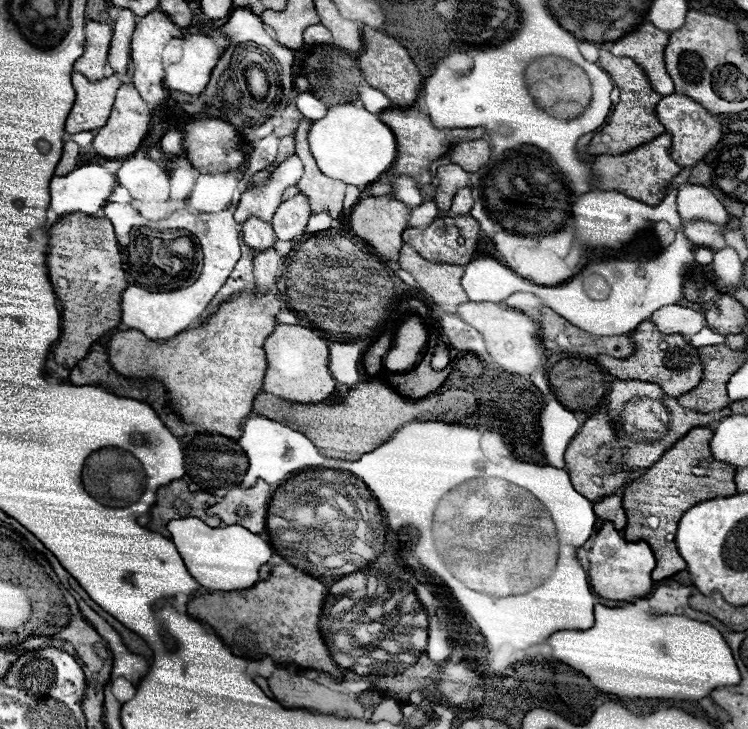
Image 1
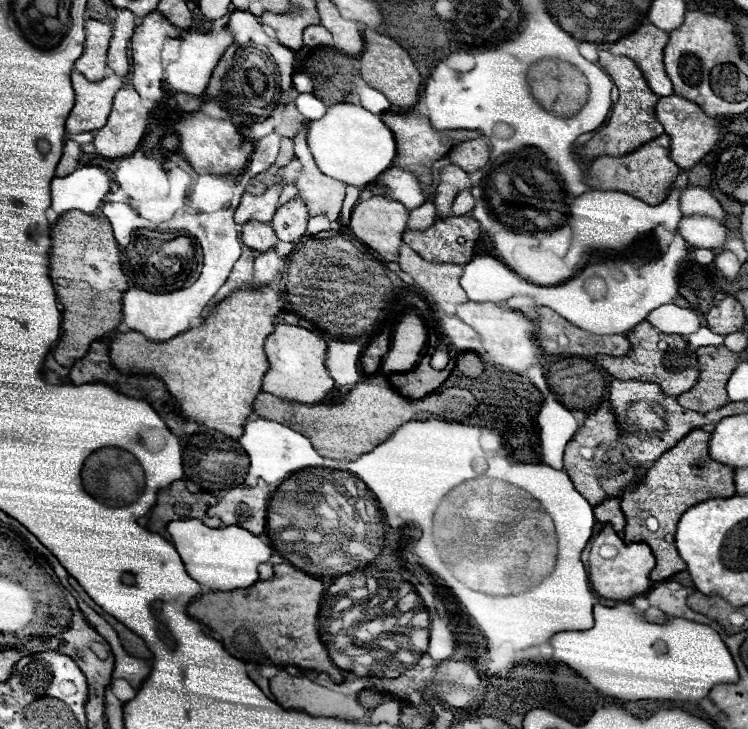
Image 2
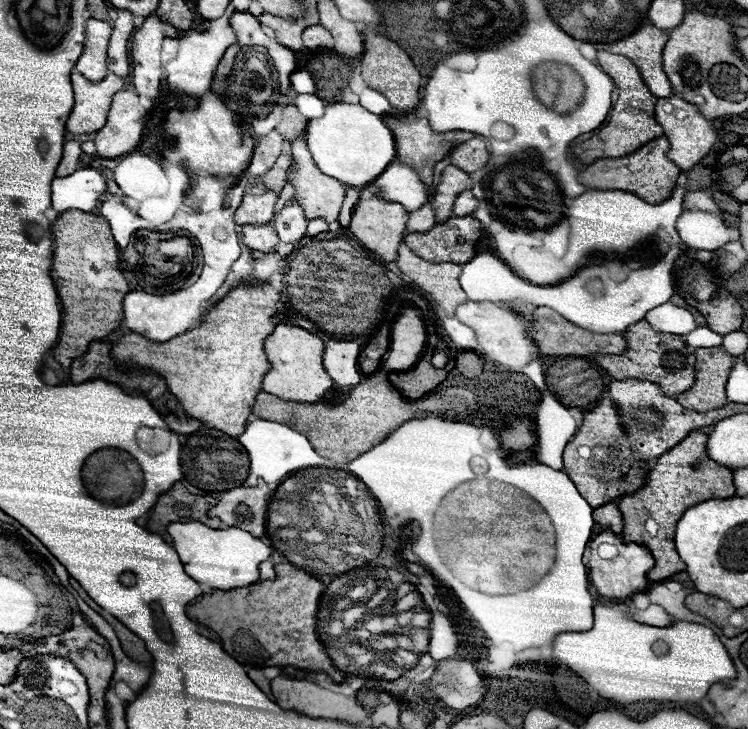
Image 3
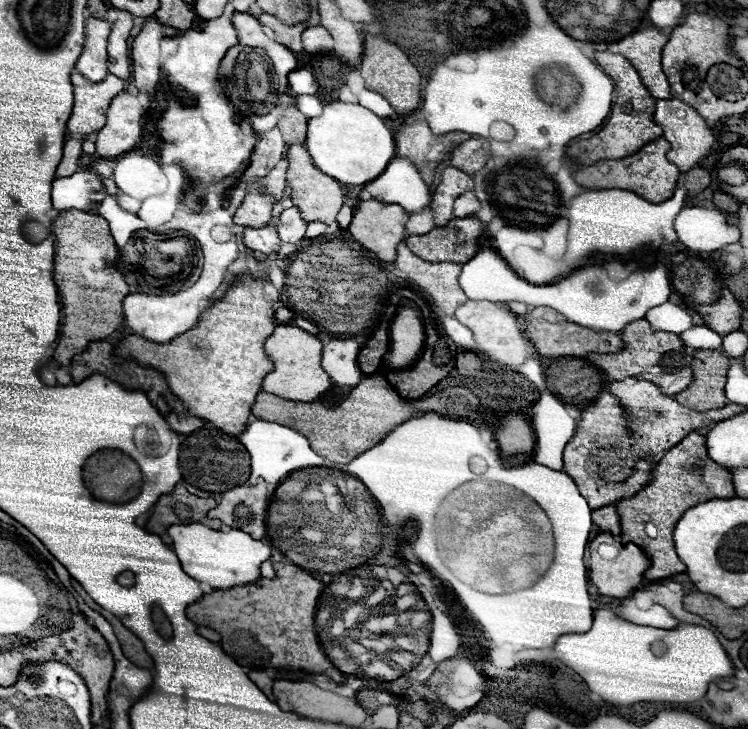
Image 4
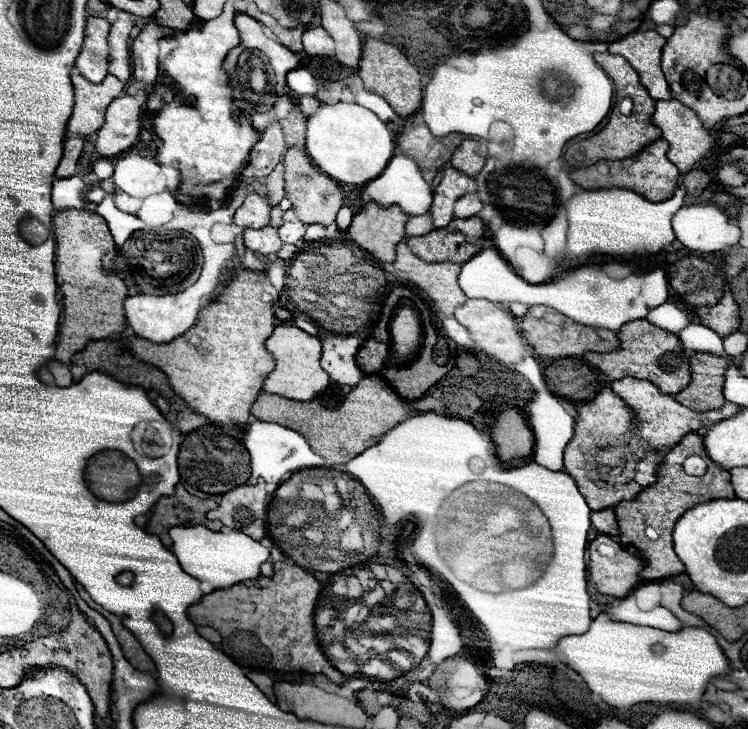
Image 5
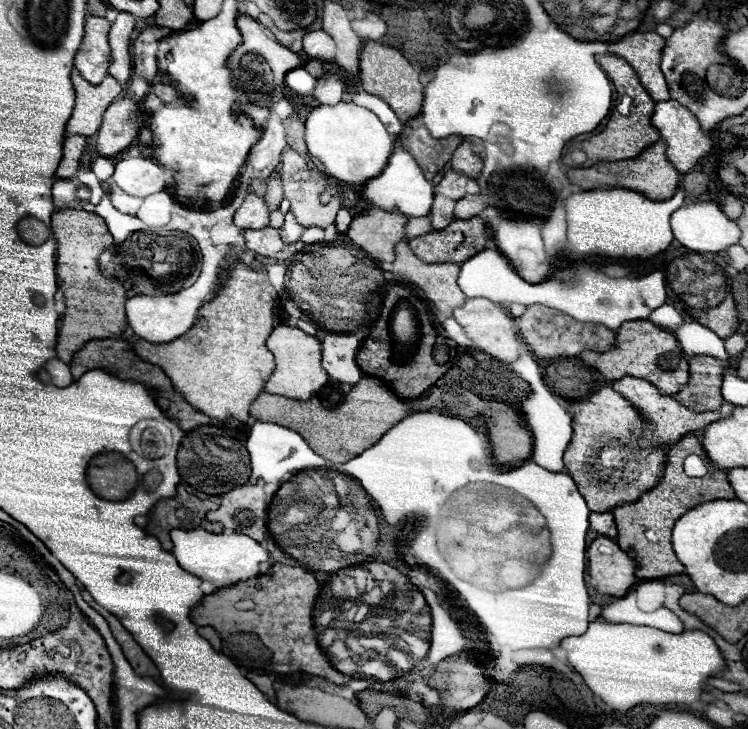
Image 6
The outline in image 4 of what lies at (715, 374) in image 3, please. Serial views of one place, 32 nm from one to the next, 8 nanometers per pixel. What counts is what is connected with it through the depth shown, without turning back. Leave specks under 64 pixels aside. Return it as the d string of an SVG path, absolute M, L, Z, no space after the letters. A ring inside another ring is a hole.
M696 350L694 352L694 380L674 398L696 412L708 412L726 406L724 386L730 368L730 356L722 350Z

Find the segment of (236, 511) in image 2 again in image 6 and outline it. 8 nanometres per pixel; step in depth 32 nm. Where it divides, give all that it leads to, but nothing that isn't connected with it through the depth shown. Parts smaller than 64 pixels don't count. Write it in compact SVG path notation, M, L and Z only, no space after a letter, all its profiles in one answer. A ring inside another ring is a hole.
M264 482L254 486L238 486L222 496L220 508L208 512L208 520L222 522L224 528L262 542L268 536L266 508Z

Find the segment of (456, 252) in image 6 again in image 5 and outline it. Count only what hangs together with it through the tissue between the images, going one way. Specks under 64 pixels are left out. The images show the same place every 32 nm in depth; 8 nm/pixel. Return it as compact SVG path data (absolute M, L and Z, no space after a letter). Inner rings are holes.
M454 218L446 228L408 238L408 246L418 258L424 258L426 262L462 264L482 250L482 234L484 224L480 218Z

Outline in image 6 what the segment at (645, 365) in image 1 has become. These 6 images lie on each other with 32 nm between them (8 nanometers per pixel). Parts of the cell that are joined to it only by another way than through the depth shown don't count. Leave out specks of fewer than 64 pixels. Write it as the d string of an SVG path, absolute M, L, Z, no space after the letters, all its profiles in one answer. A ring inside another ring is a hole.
M634 320L620 326L616 332L616 346L610 352L582 352L580 358L588 364L600 370L610 380L620 380L624 376L634 376L652 382L656 388L660 388L662 394L676 394L676 390L682 390L688 384L690 370L688 370L688 358L682 352L678 340L674 334L664 332L662 328L650 324L648 320Z

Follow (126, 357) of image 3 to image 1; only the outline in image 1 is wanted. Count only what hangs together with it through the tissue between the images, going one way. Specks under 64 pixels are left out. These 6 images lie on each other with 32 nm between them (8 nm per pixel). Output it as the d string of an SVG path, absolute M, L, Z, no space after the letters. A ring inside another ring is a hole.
M272 292L256 294L256 298L232 298L232 302L224 302L224 306L220 306L220 310L212 314L212 318L208 318L208 322L204 322L200 328L184 330L164 342L148 340L138 330L118 332L108 342L108 358L112 368L116 368L116 372L126 378L154 378L162 382L170 396L174 412L178 412L186 424L224 434L228 438L238 438L240 426L252 412L252 402L256 394L260 394L262 390L262 380L268 368L264 340L278 324L278 310L280 302Z

